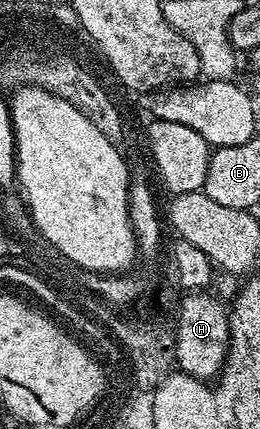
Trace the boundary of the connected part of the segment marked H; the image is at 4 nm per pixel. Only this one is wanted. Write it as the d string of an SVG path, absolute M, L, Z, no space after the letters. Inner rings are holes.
M193 291L180 298L181 307L179 306L176 310L175 318L176 364L179 366L180 372L190 373L191 376L202 379L213 379L225 366L225 357L229 353L229 315L226 306L223 307L220 304L223 305L216 296L205 291Z

